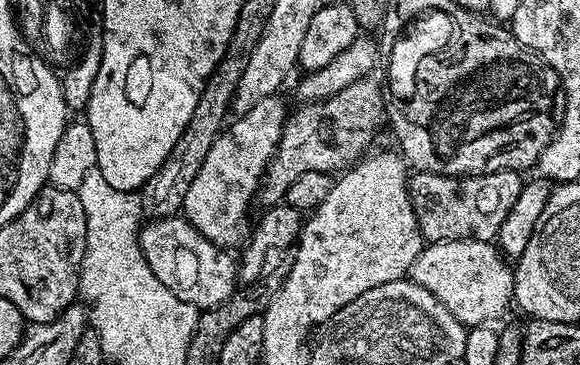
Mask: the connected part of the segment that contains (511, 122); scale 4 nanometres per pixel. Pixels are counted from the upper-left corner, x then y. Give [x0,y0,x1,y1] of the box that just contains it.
[387,17,559,177]

